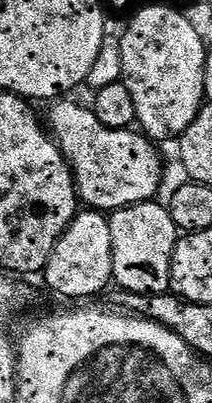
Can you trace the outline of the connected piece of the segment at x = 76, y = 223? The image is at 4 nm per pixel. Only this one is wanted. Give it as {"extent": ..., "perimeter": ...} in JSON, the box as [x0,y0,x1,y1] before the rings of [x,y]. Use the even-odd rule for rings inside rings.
{"extent":[43,211,113,297],"perimeter":[[[81,211],[68,229],[44,267],[43,278],[61,297],[93,297],[113,281],[113,248],[106,214],[101,211]]]}

